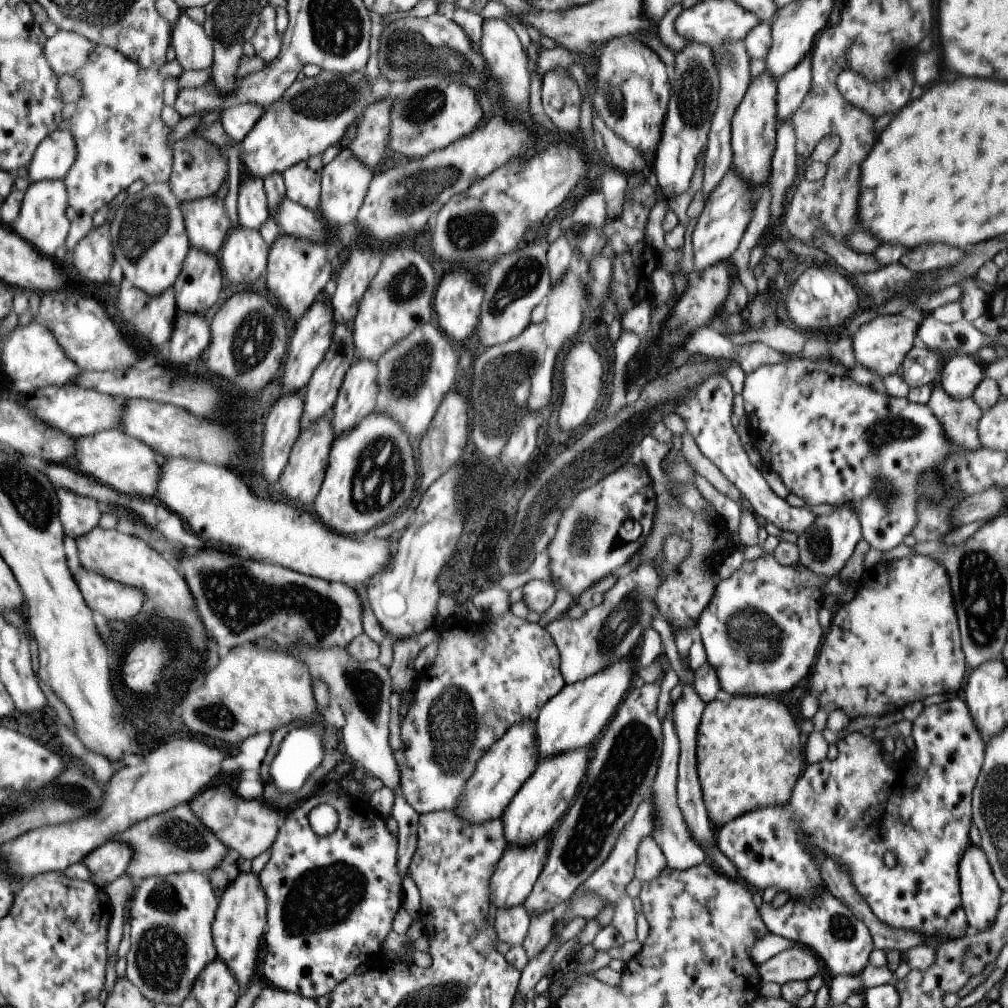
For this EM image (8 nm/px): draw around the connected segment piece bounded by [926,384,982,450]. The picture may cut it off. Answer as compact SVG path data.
M935 384L931 387L926 405L941 423L950 441L969 450L981 447L976 426L982 410L971 397L955 399Z

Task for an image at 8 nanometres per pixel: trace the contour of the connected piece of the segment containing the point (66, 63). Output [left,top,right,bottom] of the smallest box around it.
[42,30,96,77]

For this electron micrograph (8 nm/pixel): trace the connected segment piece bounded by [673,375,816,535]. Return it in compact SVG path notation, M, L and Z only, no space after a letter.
M721 375L708 377L674 408L673 413L677 413L682 421L685 421L686 431L693 437L701 454L710 460L719 469L719 472L737 488L744 497L743 501L746 506L753 513L758 514L759 517L765 519L765 522L770 522L780 531L794 532L799 535L813 524L816 516L806 505L801 507L787 505L784 499L779 498L768 488L762 472L750 463L745 446L741 445L729 419L732 414L733 395L731 385L725 377Z

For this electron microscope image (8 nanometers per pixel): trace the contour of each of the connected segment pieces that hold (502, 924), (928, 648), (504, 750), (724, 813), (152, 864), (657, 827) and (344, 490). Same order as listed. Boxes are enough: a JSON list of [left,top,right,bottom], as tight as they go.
[[493,904,529,946],[805,555,965,721],[455,719,538,824],[695,695,804,831],[111,803,227,894],[649,702,707,870],[313,414,415,537]]

